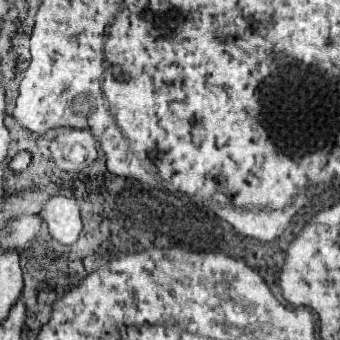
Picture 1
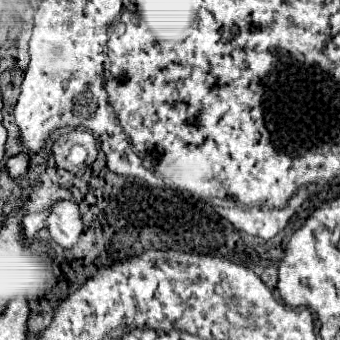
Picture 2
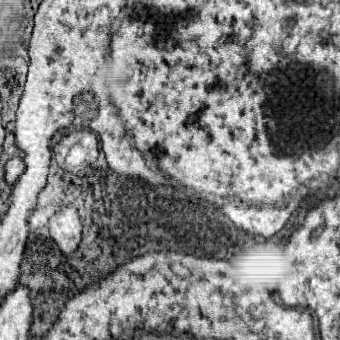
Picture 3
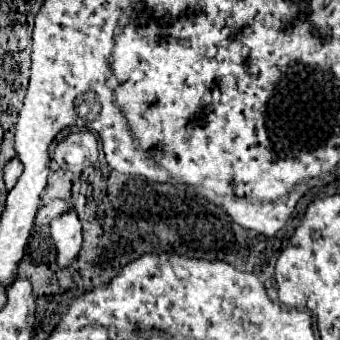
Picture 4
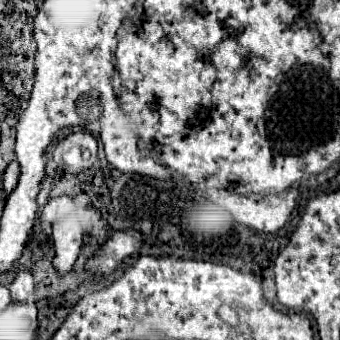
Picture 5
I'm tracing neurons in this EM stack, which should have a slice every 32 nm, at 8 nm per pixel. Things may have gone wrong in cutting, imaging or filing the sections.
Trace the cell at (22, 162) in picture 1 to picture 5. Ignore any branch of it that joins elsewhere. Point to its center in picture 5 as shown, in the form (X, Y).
(11, 177)

